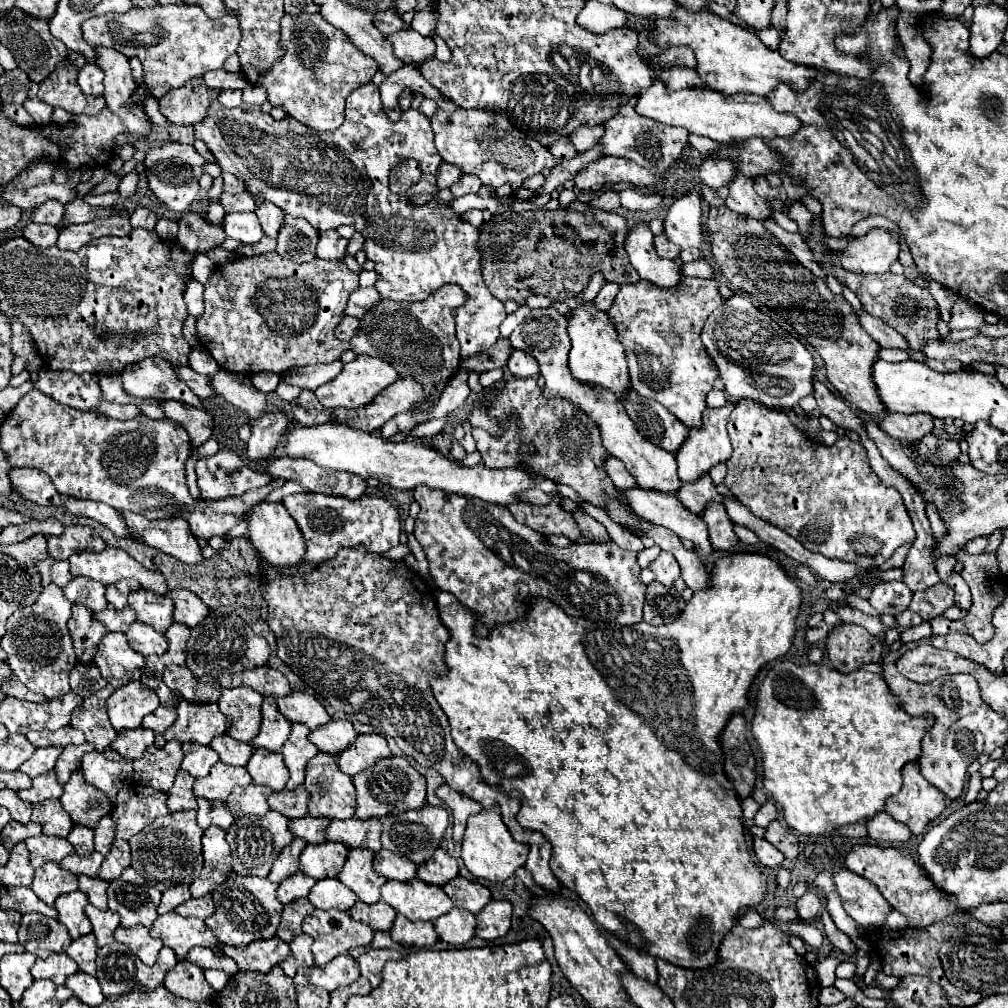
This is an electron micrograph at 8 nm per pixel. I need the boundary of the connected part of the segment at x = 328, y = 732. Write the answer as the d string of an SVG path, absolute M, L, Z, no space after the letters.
M330 720L326 726L310 732L308 738L314 746L318 746L320 752L338 756L342 750L352 746L356 740L356 730L350 720Z

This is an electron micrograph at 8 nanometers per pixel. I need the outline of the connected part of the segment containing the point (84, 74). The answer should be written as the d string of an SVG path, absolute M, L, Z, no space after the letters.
M84 64L84 68L78 72L78 84L84 94L102 94L104 92L104 72L94 64Z

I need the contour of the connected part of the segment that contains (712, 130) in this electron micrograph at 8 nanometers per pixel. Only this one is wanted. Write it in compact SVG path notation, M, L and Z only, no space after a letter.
M654 78L654 82L644 88L638 96L636 112L668 126L682 126L692 134L708 136L716 142L730 140L748 140L748 138L774 138L774 136L792 136L800 122L792 114L780 114L772 110L764 96L756 94L724 94L712 88L682 88L670 90L664 80Z

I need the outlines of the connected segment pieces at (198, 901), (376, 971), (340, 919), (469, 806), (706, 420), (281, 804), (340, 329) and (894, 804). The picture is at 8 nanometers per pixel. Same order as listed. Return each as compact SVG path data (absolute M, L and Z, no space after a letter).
M206 894L206 896L200 896L200 898L190 898L188 902L180 904L180 906L176 908L176 912L178 912L180 916L194 916L194 918L206 920L206 918L214 912L212 896Z
M368 950L368 952L360 954L356 960L358 960L362 976L370 980L372 988L378 988L382 982L384 964L388 960L400 960L400 958L402 958L402 954L396 950Z
M314 910L304 918L302 930L314 938L314 964L324 966L338 954L348 954L358 948L366 948L374 930L350 918L340 910Z
M442 784L442 786L436 790L436 796L438 796L446 806L450 806L450 810L452 810L452 822L454 822L454 828L452 828L452 830L454 830L454 842L462 842L462 836L464 836L464 832L466 832L466 822L468 822L468 818L470 818L472 814L480 812L482 806L480 806L476 800L472 800L472 798L468 798L468 796L456 792L456 790L452 790L452 788L446 786L446 784Z
M726 404L722 408L706 408L702 414L702 426L700 428L690 428L688 438L682 442L682 446L676 452L676 462L678 462L678 476L682 482L694 482L700 478L700 474L708 472L716 462L726 462L732 454L730 438L726 432L728 416L732 412L732 404Z
M298 786L296 790L282 790L282 792L274 792L268 798L268 804L272 810L284 814L286 818L304 818L306 810L308 810L308 800L310 794L304 786Z
M344 316L342 322L336 326L336 338L342 340L342 342L350 342L350 338L356 334L356 328L360 326L360 320L358 318L352 318L352 316Z
M908 762L902 768L902 778L902 790L886 800L886 812L906 824L912 834L922 834L944 812L946 796L922 776L918 762Z

